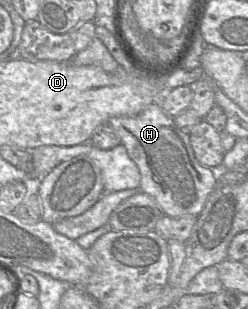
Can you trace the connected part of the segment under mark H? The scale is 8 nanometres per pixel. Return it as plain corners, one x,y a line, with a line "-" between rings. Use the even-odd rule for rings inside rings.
160,98
137,115
112,117
107,123
116,131
121,139
121,144
124,145
129,157
139,169
141,174
140,191
155,201
163,215
170,217
198,216
209,194
218,183
218,174
215,170
198,162
190,144
189,134
179,129
174,123
174,117
163,111
160,106

